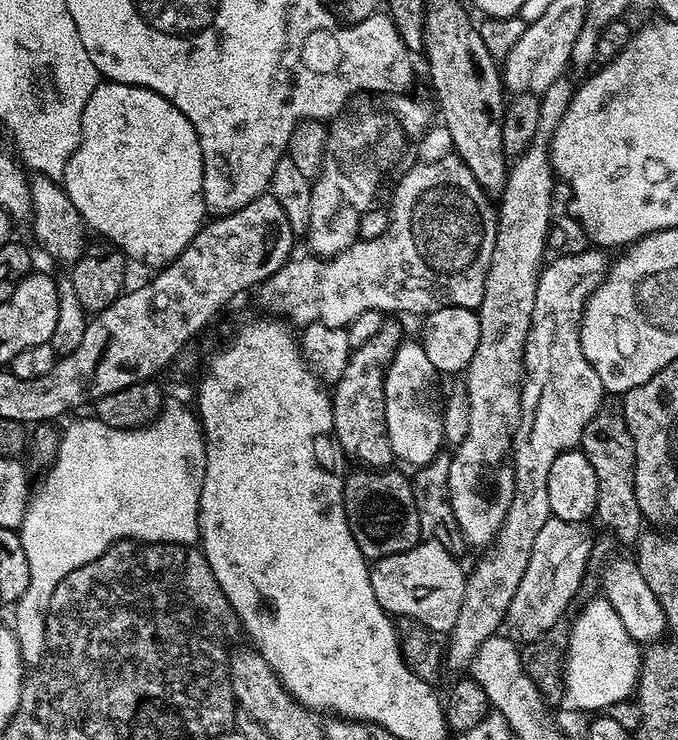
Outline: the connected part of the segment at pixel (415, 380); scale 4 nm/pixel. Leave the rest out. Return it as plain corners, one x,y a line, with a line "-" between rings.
405,339
396,348
396,353
388,365
388,371
384,374
384,417
390,426
400,424
400,440
398,436
398,452
404,455
404,460
413,466
423,466
430,463
441,453
443,438
442,392
439,388
432,388
436,384
438,373
433,363
426,356
421,341

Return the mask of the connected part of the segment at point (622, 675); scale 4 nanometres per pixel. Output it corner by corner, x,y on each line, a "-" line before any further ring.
605,598
589,599
584,605
585,608
571,621
568,651
563,662
564,691
567,703
573,709
596,714
627,701
635,693
642,652

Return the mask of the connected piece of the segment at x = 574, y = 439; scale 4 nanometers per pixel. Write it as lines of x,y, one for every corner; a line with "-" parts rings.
589,250
558,256
545,263
540,271
524,352
527,375
534,375
541,384
540,412
537,412
535,427
529,429
530,442
525,450
511,451
513,501
506,511
505,520
496,539
487,546
485,556
477,562
476,569
467,573
462,610
458,610
458,622
454,622
447,637
448,644
446,640
449,669
467,669
476,656
478,646
501,631
508,607
530,562
534,538
553,517
548,489
550,466
554,466
554,458
558,458
558,454
573,451
579,445
586,426
605,403
602,378
598,378
594,366
586,362
580,341
580,323
588,295
600,285
610,267
609,257
603,255
607,256
603,251

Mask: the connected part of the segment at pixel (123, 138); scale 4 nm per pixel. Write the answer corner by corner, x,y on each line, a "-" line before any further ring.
101,82
86,102
80,144
64,168
62,184
91,231
101,232
101,237
115,244
129,261
137,260
159,270
186,250
205,223
203,173
200,139
186,114
149,88

